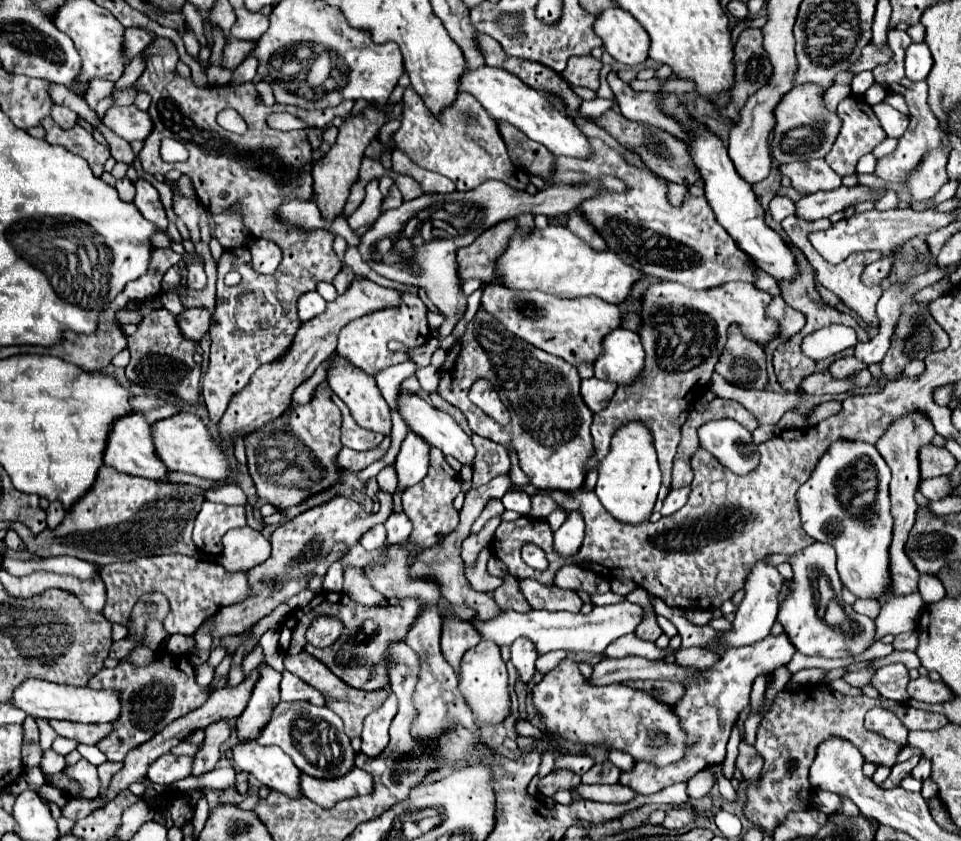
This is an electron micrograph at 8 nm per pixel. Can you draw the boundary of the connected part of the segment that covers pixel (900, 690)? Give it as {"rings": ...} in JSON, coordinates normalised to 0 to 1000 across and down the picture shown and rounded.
{"rings":[[[937,788],[932,791],[922,791],[914,798],[909,798],[909,803],[905,805],[905,817],[914,819],[918,829],[924,829],[924,831],[945,831],[943,826],[943,815],[945,815],[945,795]]]}

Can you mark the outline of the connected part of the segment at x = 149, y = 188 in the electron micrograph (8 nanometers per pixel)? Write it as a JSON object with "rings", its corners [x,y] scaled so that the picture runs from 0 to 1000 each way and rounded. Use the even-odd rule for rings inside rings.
{"rings":[[[144,210],[144,213],[142,213],[142,234],[139,234],[139,241],[142,241],[142,246],[146,249],[146,253],[148,253],[154,263],[162,265],[162,268],[166,270],[166,275],[173,277],[175,263],[173,263],[173,251],[171,251],[171,246],[169,246],[166,232],[164,232],[164,227],[160,225],[160,220],[158,220],[156,215],[152,215],[150,210]]]}

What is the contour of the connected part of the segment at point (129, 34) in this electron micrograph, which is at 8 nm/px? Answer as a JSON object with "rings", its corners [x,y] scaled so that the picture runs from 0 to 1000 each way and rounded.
{"rings":[[[131,34],[129,37],[129,77],[133,77],[146,61],[150,61],[150,54],[154,54],[154,49],[158,49],[160,39],[150,37],[150,34]]]}

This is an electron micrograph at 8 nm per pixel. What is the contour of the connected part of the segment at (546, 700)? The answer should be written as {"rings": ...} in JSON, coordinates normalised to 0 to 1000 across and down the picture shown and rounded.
{"rings":[[[595,781],[585,784],[554,817],[552,834],[570,872],[597,886],[629,888],[631,893],[641,891],[658,898],[662,905],[678,907],[681,912],[699,910],[712,902],[718,891],[716,874],[699,838],[685,834],[670,819],[658,819],[649,812],[616,815],[604,800]]]}

